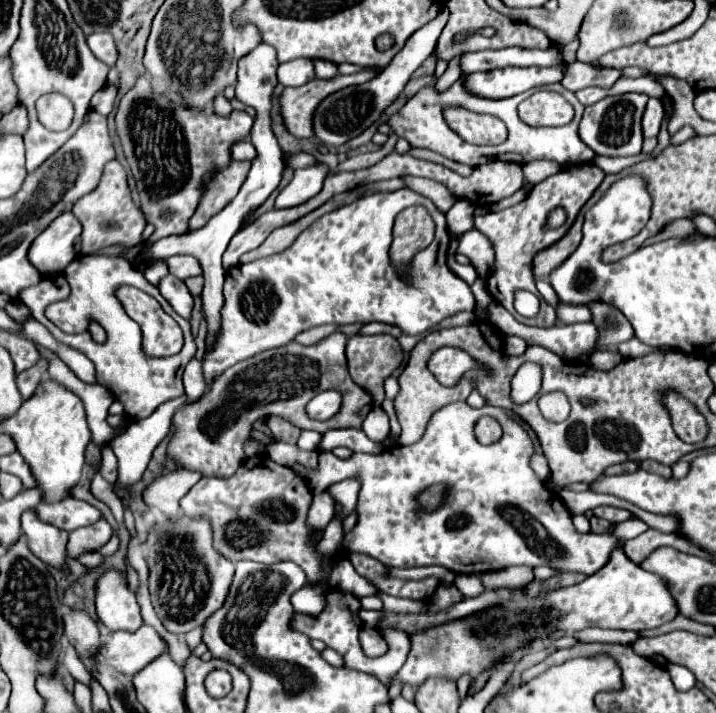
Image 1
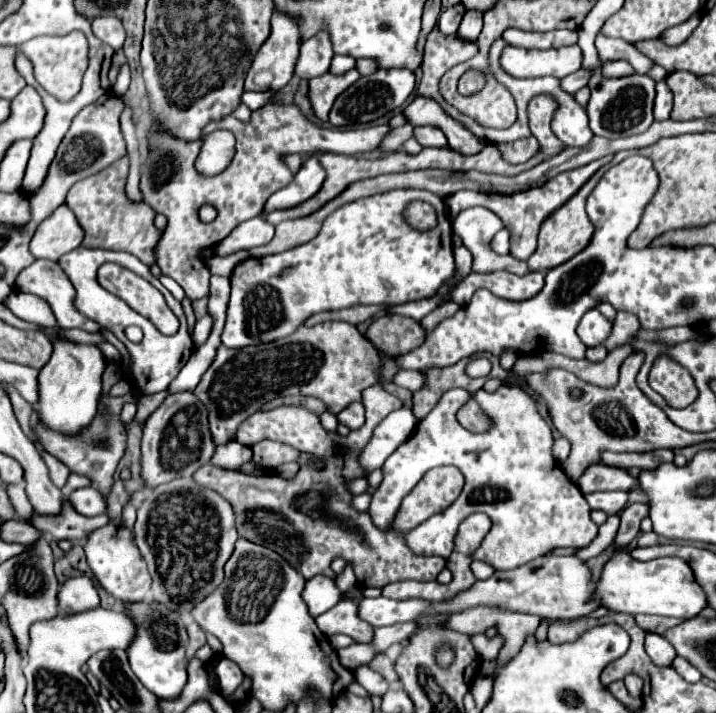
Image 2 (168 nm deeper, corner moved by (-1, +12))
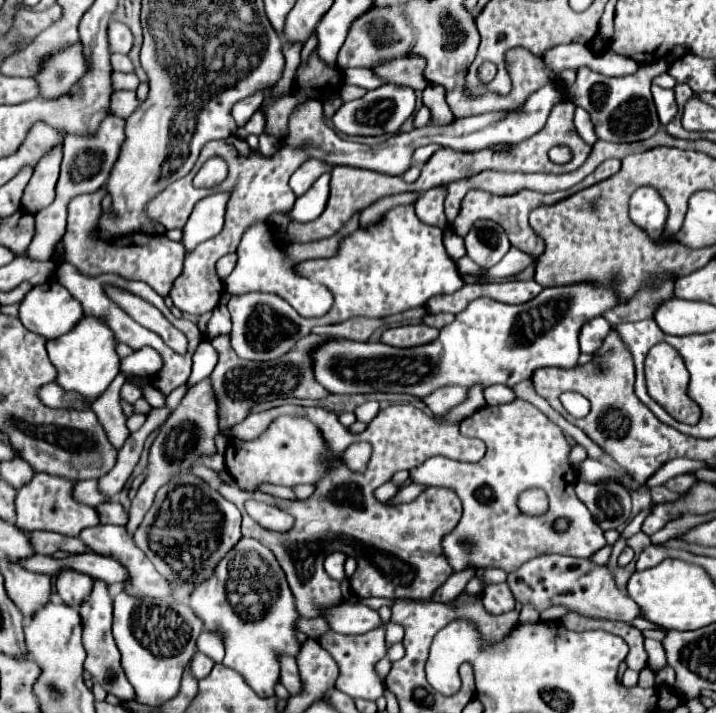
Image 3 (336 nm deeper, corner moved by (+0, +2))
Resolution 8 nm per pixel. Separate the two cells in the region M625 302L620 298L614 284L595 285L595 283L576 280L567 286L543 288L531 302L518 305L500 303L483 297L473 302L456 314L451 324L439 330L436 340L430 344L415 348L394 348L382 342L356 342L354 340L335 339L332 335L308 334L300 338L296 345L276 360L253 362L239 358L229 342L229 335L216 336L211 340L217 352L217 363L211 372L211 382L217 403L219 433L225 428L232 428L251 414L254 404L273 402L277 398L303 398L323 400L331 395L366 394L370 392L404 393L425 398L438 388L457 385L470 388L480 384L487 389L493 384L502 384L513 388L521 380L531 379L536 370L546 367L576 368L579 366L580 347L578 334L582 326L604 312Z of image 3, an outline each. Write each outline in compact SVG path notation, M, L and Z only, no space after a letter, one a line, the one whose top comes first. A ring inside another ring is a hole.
M576 280L567 286L543 288L531 302L518 305L500 303L483 297L473 302L456 314L451 324L439 330L436 340L430 344L415 348L394 348L382 342L356 342L354 340L334 339L315 351L315 376L318 382L331 395L366 394L370 392L404 393L425 398L438 388L457 385L470 388L480 384L487 389L493 384L502 384L513 388L521 380L531 379L536 370L546 367L576 368L579 366L580 347L578 334L582 326L604 312L625 302L620 298L614 284L595 285L595 283Z
M308 334L300 338L296 345L276 360L253 362L239 358L229 342L229 335L216 336L211 340L212 347L217 352L217 363L211 372L211 382L217 403L219 433L225 428L232 428L251 414L254 404L273 402L277 398L303 398L323 400L331 397L331 391L326 390L315 376L315 351L328 341L334 340L332 335Z

